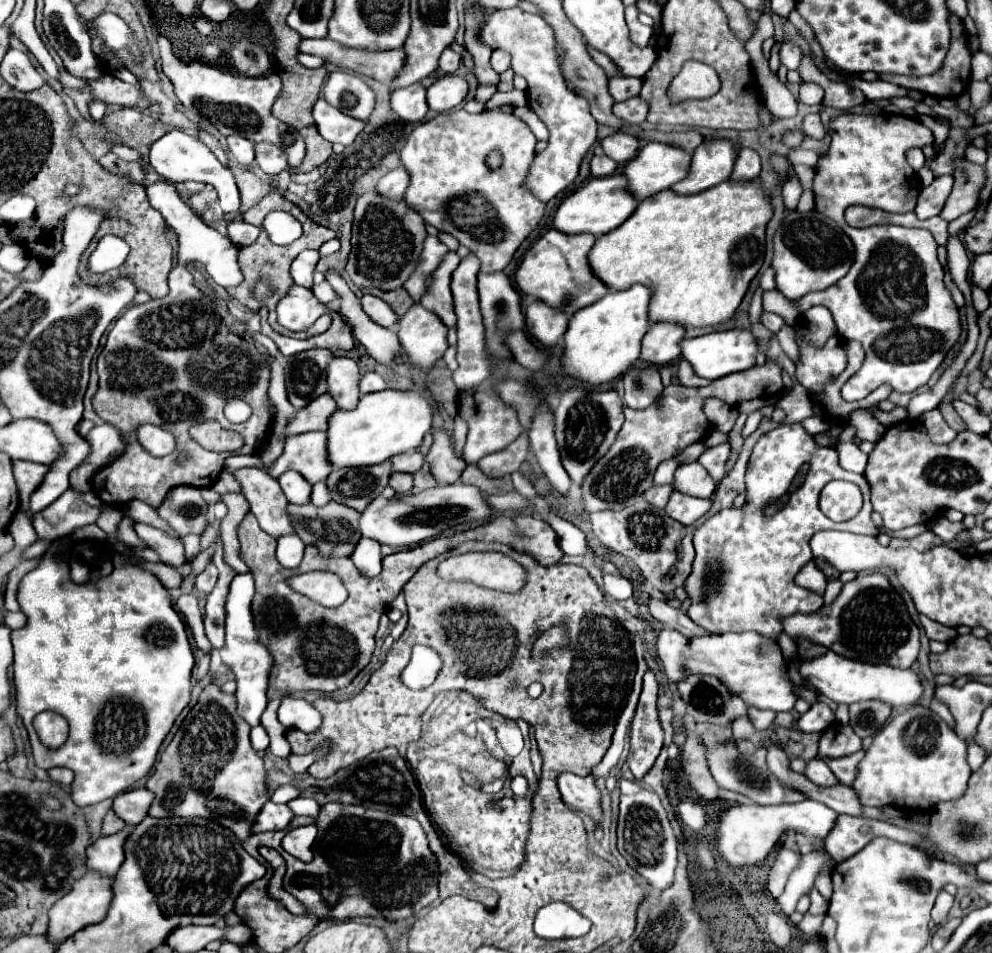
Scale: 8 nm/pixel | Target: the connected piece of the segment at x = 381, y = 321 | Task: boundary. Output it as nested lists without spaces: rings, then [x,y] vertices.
[[[363,295],[361,303],[363,303],[365,313],[367,313],[377,325],[381,325],[381,327],[389,327],[389,329],[395,327],[395,323],[397,323],[397,315],[395,315],[395,311],[393,311],[383,299],[373,297],[373,295]]]

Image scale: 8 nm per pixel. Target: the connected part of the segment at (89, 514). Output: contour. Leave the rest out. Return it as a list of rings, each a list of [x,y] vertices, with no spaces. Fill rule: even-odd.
[[[69,487],[53,505],[33,515],[33,527],[39,539],[55,541],[71,535],[73,529],[95,523],[99,513],[100,507],[87,505],[81,493]]]

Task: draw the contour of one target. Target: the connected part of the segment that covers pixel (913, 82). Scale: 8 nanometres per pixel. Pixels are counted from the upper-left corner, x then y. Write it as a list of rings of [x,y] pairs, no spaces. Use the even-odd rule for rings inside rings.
[[[951,15],[951,47],[943,67],[925,77],[881,75],[883,81],[895,83],[905,89],[917,89],[933,97],[959,97],[967,91],[971,77],[971,53],[967,49],[967,33],[957,15]]]

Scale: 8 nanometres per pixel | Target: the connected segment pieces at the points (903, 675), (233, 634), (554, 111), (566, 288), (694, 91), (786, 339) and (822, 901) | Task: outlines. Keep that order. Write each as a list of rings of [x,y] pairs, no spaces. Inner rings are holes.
[[[827,651],[821,657],[815,659],[801,659],[799,661],[799,673],[801,677],[813,685],[821,695],[835,703],[857,703],[857,701],[869,701],[877,699],[889,705],[903,705],[909,707],[917,703],[917,699],[923,693],[919,673],[915,669],[899,669],[899,667],[887,667],[887,665],[869,665],[869,663],[859,663],[851,659],[843,659],[841,655]]]
[[[241,573],[235,575],[229,595],[227,595],[227,621],[225,621],[225,645],[219,649],[221,653],[221,661],[223,665],[227,665],[237,679],[237,713],[251,725],[259,725],[259,717],[267,707],[267,687],[269,687],[269,675],[273,669],[273,655],[271,651],[259,641],[257,635],[257,627],[253,621],[253,613],[251,613],[251,601],[255,595],[255,583],[253,583],[253,575],[251,573]]]
[[[497,9],[485,19],[479,39],[491,49],[503,49],[511,55],[515,75],[521,75],[527,81],[527,107],[533,109],[549,129],[549,145],[535,157],[527,177],[527,187],[541,201],[549,201],[579,175],[581,159],[597,141],[597,121],[589,113],[589,103],[567,87],[555,49],[553,29],[539,15],[521,9]]]
[[[549,229],[527,253],[521,263],[521,267],[515,273],[517,289],[523,295],[529,295],[533,299],[545,301],[549,307],[555,307],[563,311],[565,315],[573,315],[575,311],[595,303],[603,295],[607,295],[607,285],[593,275],[589,265],[589,251],[595,245],[595,235],[589,233],[577,233],[567,235],[557,229]]]
[[[685,61],[671,83],[669,95],[673,101],[705,99],[719,91],[719,77],[713,67],[699,61]]]
[[[785,325],[775,337],[777,337],[777,341],[781,343],[783,351],[787,353],[787,357],[793,359],[793,361],[797,361],[797,359],[799,359],[799,345],[795,343],[795,329],[789,327],[789,325]]]
[[[811,889],[811,891],[809,891],[809,897],[811,897],[811,909],[809,909],[809,913],[813,913],[813,915],[827,913],[827,905],[829,905],[829,901],[827,901],[825,897],[821,897],[817,889]]]

